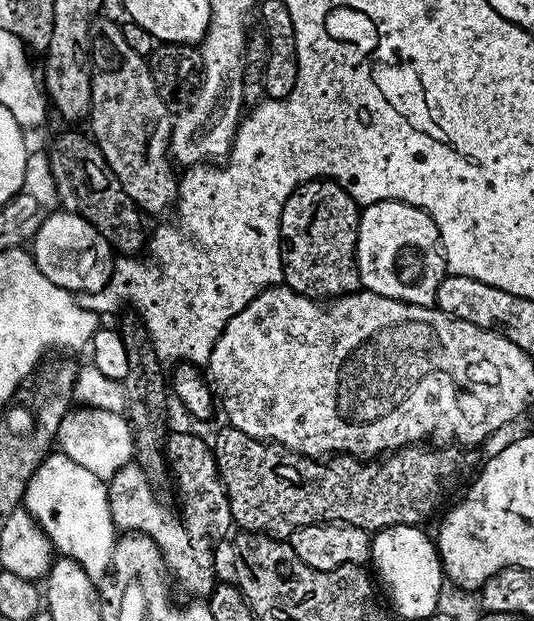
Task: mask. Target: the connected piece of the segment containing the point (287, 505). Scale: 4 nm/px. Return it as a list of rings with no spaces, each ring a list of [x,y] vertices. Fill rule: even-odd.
[[[223,426],[213,439],[213,451],[219,463],[219,477],[223,479],[229,498],[232,521],[244,532],[266,532],[268,536],[276,538],[290,537],[301,526],[310,524],[352,524],[368,530],[402,524],[423,526],[431,512],[444,507],[439,500],[439,492],[443,488],[441,484],[445,484],[443,480],[461,482],[460,449],[455,446],[443,446],[443,456],[435,456],[437,446],[401,448],[390,453],[393,464],[379,468],[379,458],[371,458],[366,462],[360,457],[346,454],[335,454],[324,460],[312,458],[299,452],[290,452],[279,444],[249,438],[249,434],[241,434],[241,430],[236,428]]]

